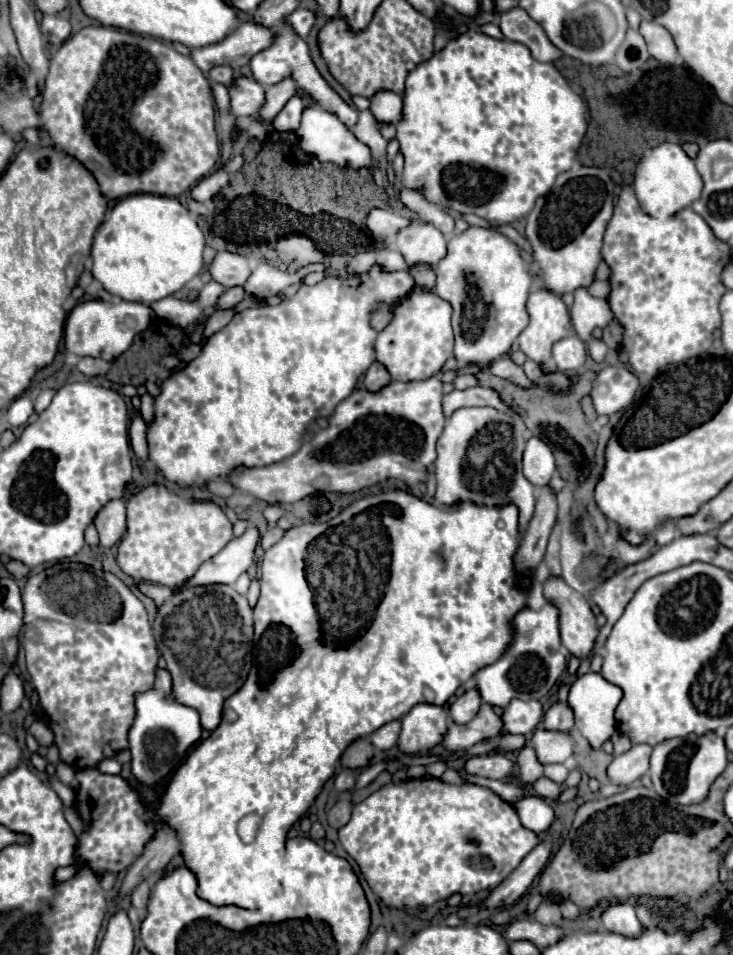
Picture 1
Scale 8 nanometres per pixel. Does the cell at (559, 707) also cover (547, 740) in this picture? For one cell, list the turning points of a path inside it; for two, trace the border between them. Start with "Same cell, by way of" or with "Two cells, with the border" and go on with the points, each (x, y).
Two cells, with the border (541, 724), (545, 727), (545, 730), (569, 731), (570, 733), (574, 733)

